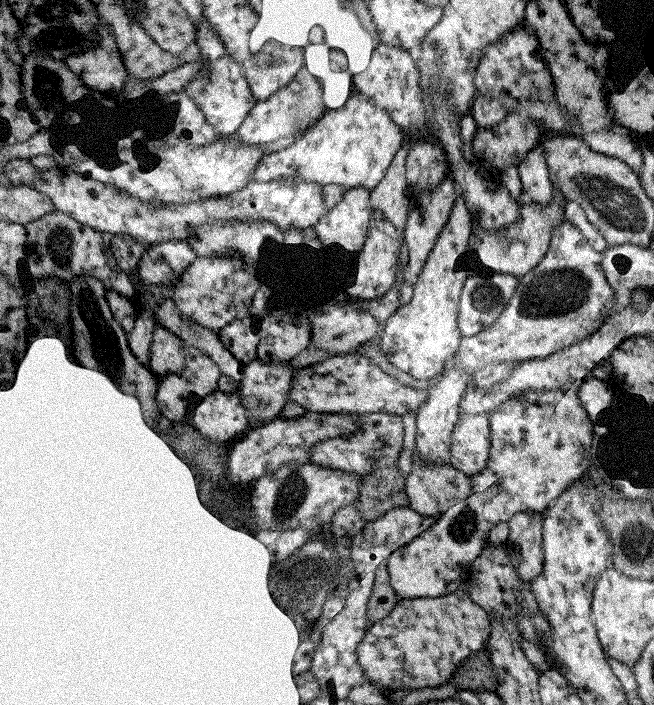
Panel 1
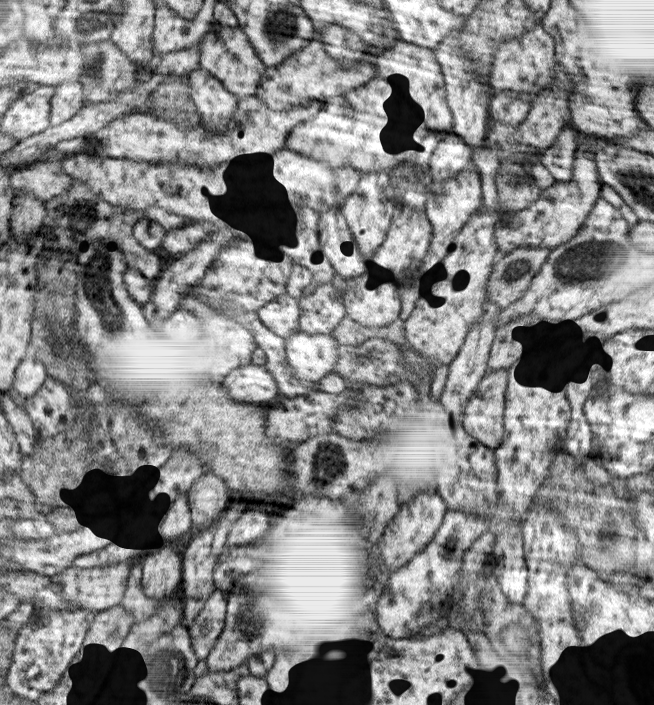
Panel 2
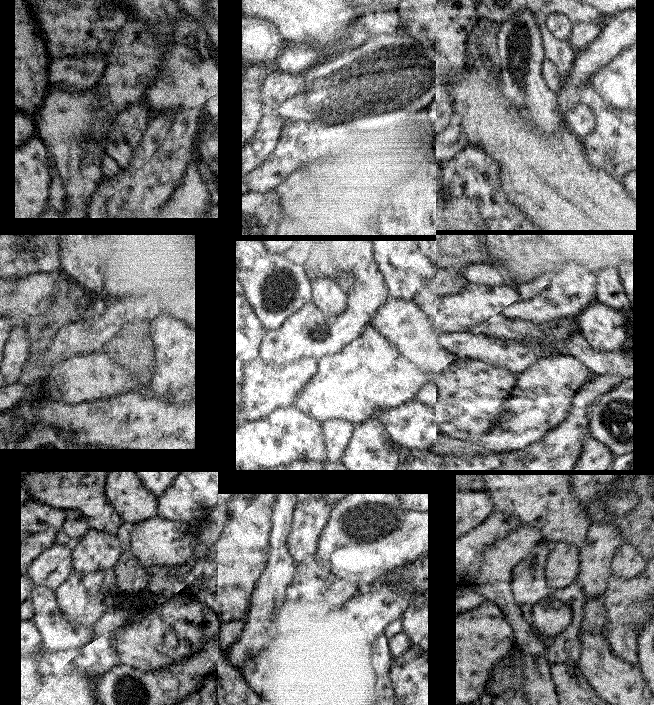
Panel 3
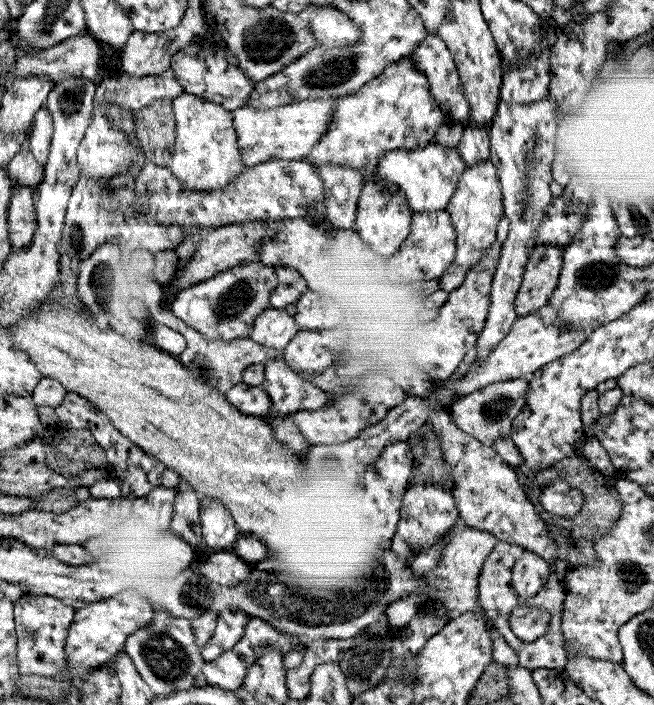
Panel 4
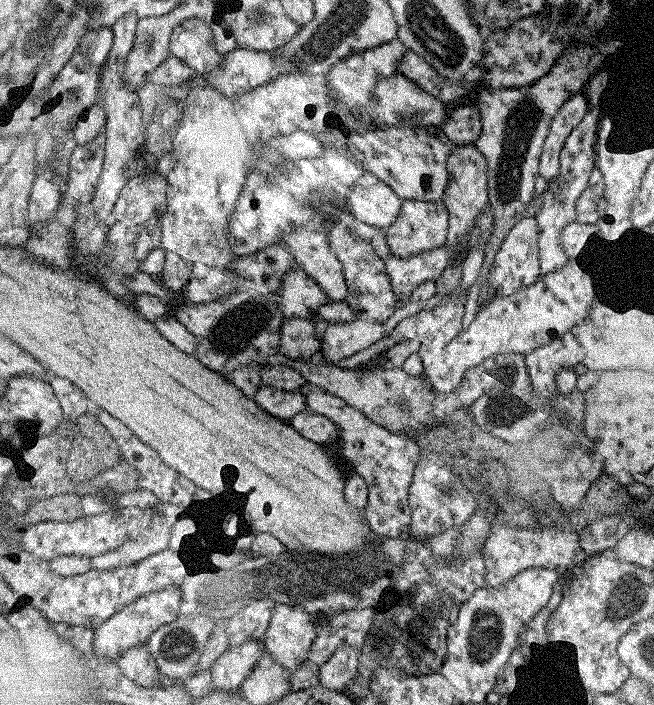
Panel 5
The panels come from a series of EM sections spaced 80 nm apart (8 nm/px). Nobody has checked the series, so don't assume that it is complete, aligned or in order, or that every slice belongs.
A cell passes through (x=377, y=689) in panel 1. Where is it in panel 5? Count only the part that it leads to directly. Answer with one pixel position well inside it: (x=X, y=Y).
(x=340, y=673)

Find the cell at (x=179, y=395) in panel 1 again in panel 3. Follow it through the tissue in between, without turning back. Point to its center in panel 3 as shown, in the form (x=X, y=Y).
(x=622, y=142)

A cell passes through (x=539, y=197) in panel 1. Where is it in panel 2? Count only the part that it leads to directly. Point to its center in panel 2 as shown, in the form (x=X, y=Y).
(x=558, y=160)

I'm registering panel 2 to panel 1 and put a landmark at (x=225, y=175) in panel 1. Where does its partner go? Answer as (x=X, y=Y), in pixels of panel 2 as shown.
(x=245, y=144)

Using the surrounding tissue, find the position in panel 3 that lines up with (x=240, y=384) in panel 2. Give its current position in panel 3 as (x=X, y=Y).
(x=631, y=189)

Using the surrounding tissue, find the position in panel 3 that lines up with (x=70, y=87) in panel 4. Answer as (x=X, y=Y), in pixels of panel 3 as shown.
(x=41, y=322)

